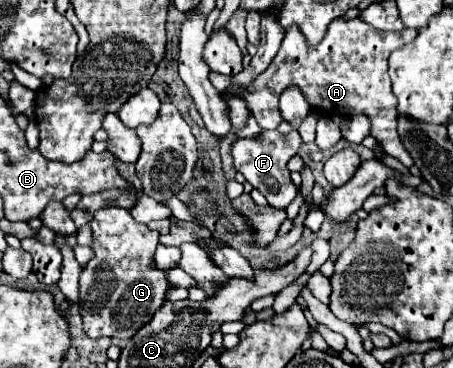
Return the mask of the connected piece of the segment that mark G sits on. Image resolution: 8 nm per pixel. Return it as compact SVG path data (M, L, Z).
M119 207L96 211L90 227L95 257L83 267L79 277L79 313L83 317L83 329L91 339L103 335L131 339L131 335L149 323L151 315L165 303L165 291L169 289L165 271L153 267L159 233L133 221L130 212Z

